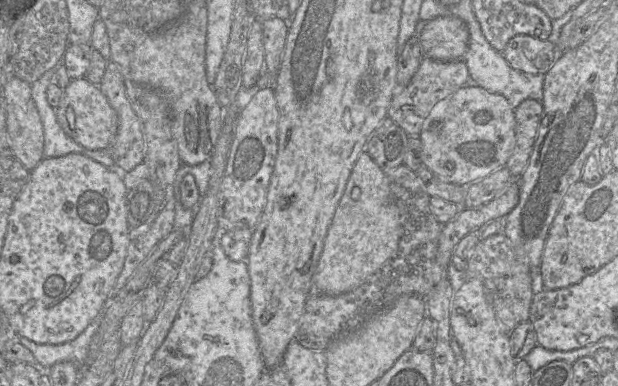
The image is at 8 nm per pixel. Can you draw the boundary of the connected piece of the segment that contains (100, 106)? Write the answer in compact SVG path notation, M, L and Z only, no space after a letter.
M85 77L70 81L68 86L63 89L63 97L55 111L57 120L65 133L84 148L89 150L107 149L114 142L118 128L117 113L109 104L99 85L92 84Z

